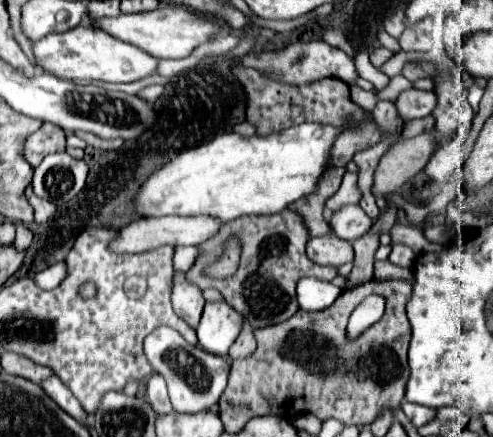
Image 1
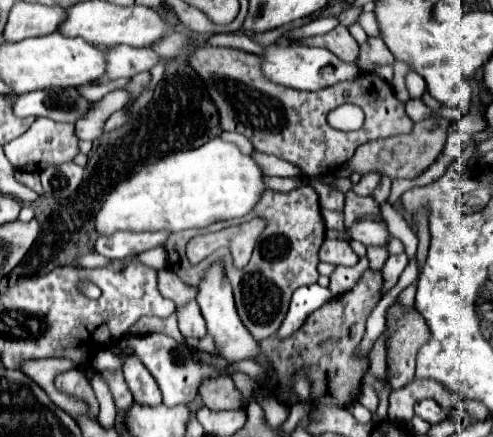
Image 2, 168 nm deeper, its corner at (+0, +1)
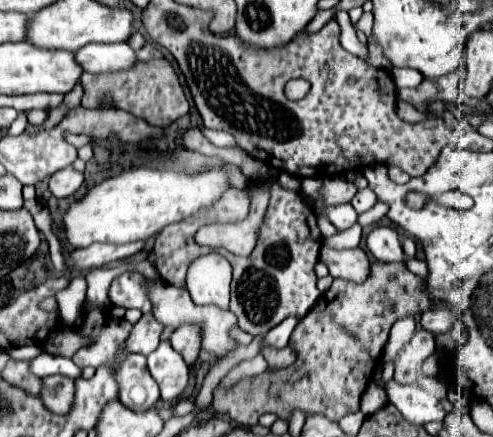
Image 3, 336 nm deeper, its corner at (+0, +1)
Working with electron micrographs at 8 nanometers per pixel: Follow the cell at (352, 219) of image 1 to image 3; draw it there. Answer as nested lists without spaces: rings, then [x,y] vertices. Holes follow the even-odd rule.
[[[376,226],[366,236],[366,246],[380,262],[402,262],[404,252],[400,246],[400,238],[390,226]]]

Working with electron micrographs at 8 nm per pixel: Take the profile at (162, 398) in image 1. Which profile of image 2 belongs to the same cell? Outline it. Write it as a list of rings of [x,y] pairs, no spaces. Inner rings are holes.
[[[130,356],[126,360],[124,378],[126,378],[126,384],[128,384],[136,404],[144,404],[144,406],[162,404],[158,384],[156,384],[156,380],[152,380],[152,374],[144,368],[144,364],[140,364],[138,356]]]

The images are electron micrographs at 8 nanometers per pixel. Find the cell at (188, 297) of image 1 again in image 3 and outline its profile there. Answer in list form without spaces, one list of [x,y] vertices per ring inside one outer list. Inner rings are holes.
[[[182,324],[172,334],[172,348],[182,354],[186,364],[194,364],[198,360],[198,352],[202,348],[202,326],[200,324]]]

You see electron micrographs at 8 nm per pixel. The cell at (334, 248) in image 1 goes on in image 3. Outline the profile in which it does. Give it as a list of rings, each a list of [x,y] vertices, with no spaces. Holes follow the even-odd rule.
[[[322,246],[320,260],[328,266],[332,278],[346,278],[346,280],[366,280],[368,276],[368,256],[360,248],[350,250],[336,250],[330,246]]]

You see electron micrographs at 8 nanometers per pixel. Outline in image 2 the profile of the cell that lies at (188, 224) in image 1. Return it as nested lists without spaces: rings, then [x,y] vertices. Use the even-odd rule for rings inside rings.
[[[118,232],[114,236],[100,236],[94,242],[94,250],[110,260],[120,260],[162,246],[166,238],[168,232]]]

